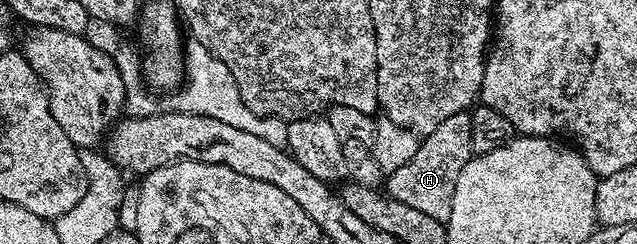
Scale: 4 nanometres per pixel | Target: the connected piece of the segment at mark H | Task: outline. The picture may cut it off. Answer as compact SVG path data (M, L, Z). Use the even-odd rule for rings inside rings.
M460 111L455 113L455 117L447 117L439 129L418 142L415 157L411 157L407 165L388 172L387 194L395 201L403 201L403 205L411 205L428 213L435 217L435 221L448 224L451 201L455 197L455 181L459 181L463 165L467 165L474 154L471 145L471 114L469 111Z

